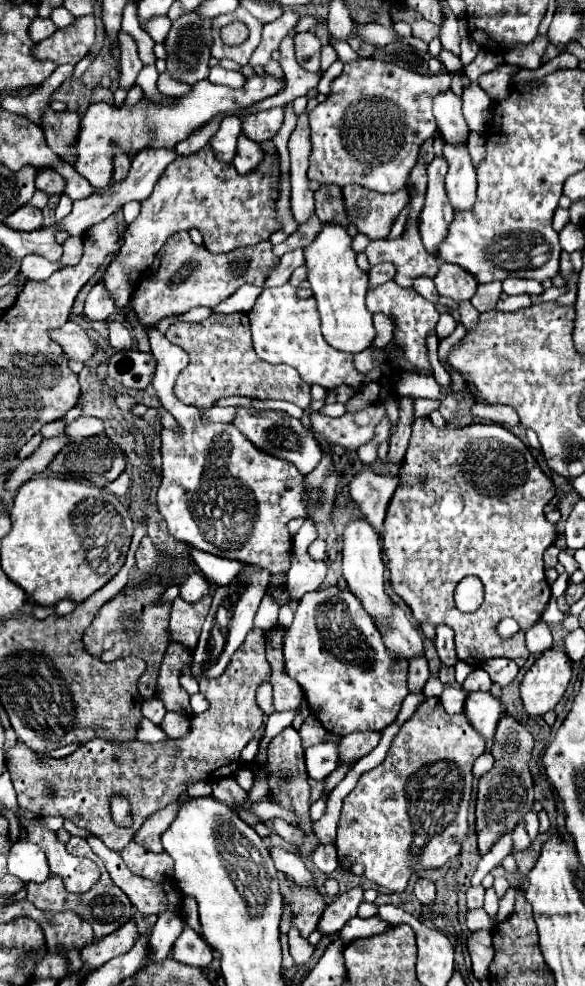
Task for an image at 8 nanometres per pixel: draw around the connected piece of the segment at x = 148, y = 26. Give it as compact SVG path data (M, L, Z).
M167 16L163 18L151 18L145 22L143 30L155 40L155 42L165 42L165 36L169 34L171 30L171 20Z

